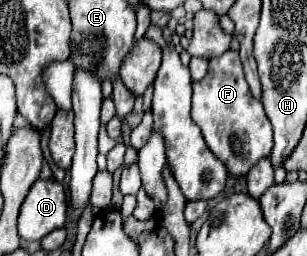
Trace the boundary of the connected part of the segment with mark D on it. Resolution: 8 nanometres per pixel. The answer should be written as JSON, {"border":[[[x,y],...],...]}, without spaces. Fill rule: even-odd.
{"border":[[[53,178],[38,179],[22,202],[18,234],[22,240],[42,240],[48,232],[62,228],[68,218],[67,192]]]}

